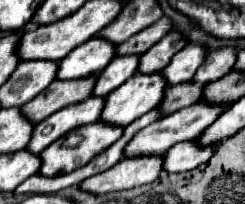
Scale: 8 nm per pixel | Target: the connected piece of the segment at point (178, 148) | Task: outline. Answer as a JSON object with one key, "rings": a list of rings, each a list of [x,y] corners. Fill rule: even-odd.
{"rings":[[[179,143],[171,147],[171,151],[167,151],[167,155],[163,157],[163,171],[167,173],[191,171],[205,163],[207,159],[211,159],[213,153],[215,147],[211,147],[211,151],[199,151],[199,147],[191,147],[191,143]]]}

